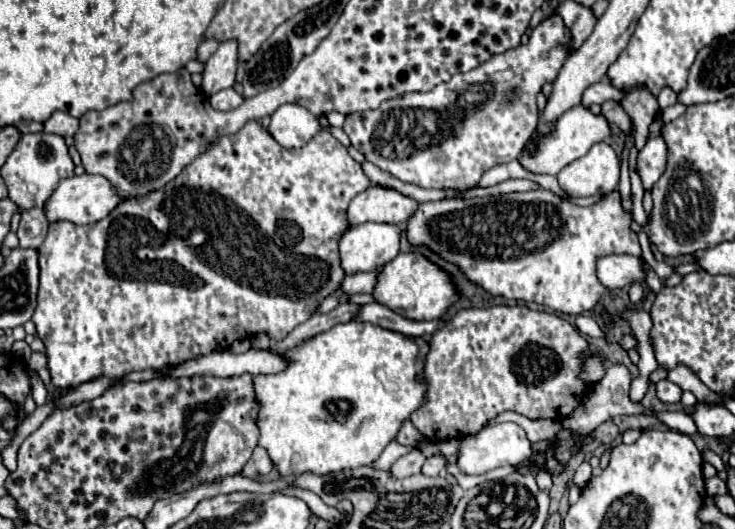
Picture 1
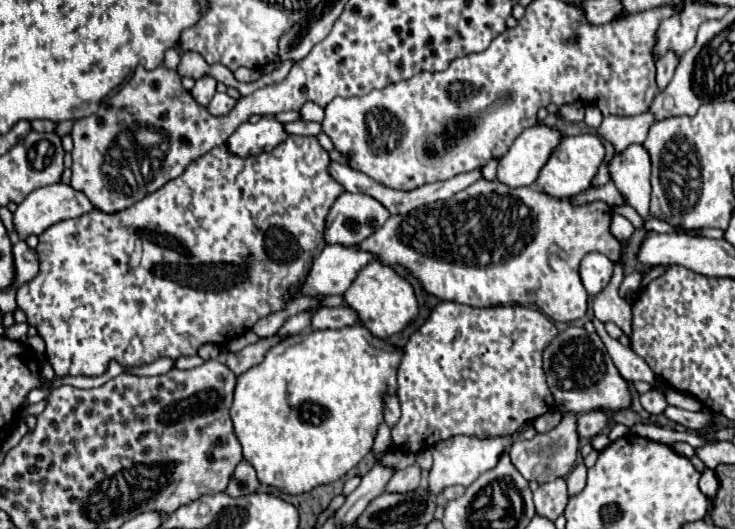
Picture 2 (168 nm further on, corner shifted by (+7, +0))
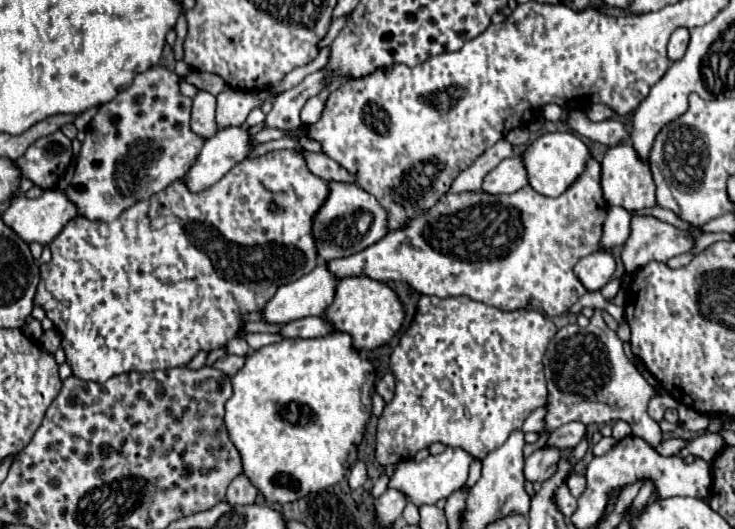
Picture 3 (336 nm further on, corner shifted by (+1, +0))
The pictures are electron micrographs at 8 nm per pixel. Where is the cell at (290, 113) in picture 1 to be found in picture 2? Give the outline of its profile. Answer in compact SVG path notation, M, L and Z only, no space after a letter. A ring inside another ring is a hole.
M262 117L258 123L244 121L228 139L226 147L230 153L238 157L258 155L272 151L278 143L282 143L288 137L282 123L278 123L274 117Z

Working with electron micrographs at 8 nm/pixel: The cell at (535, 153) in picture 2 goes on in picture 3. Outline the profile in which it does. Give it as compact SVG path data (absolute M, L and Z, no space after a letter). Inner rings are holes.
M514 155L514 157L508 157L506 161L502 161L496 169L492 169L484 177L482 191L500 195L500 193L514 193L526 185L528 185L528 177L526 177L524 161L520 155Z

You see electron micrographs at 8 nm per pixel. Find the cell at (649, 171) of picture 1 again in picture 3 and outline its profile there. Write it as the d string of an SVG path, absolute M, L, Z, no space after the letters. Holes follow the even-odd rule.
M622 143L616 147L610 147L602 161L602 189L608 205L618 205L628 211L642 209L642 207L654 207L654 179L650 173L648 161L638 157L632 143Z

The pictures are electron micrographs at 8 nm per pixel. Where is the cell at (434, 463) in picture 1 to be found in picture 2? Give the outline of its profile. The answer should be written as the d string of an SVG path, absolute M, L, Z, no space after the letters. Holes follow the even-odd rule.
M412 465L402 471L396 471L386 485L386 493L408 493L420 485L420 467Z

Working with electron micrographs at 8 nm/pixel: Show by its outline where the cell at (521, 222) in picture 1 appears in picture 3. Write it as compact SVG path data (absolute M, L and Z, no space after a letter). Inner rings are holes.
M590 159L586 171L578 177L578 181L566 193L554 199L536 193L534 189L530 189L530 185L510 195L490 195L482 191L442 195L432 209L410 219L404 227L388 231L386 237L360 253L332 259L328 267L340 279L366 275L378 281L404 281L422 295L464 295L472 301L480 301L500 311L538 309L550 317L568 315L570 307L586 293L586 287L574 275L574 265L582 257L602 251L600 239L608 205L602 193L600 175L600 163L596 159Z

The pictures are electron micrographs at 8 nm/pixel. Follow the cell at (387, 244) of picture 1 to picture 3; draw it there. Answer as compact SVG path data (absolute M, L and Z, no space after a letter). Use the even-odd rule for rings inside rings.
M328 263L318 265L314 271L310 271L306 277L300 277L298 281L292 281L290 285L278 287L278 293L268 301L266 309L262 311L266 323L290 323L294 319L302 319L308 315L324 315L328 305L334 301L338 279L334 273L330 273Z

